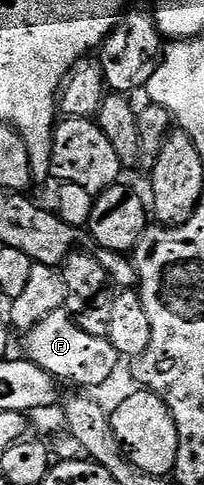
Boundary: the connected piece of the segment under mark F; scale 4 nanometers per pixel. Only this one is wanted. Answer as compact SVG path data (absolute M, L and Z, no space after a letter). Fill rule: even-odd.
M67 310L51 311L42 321L27 328L24 339L24 351L31 363L36 363L46 373L50 373L57 381L69 379L76 387L100 387L112 379L116 366L122 363L120 354L110 345L105 337L90 337L68 314Z

